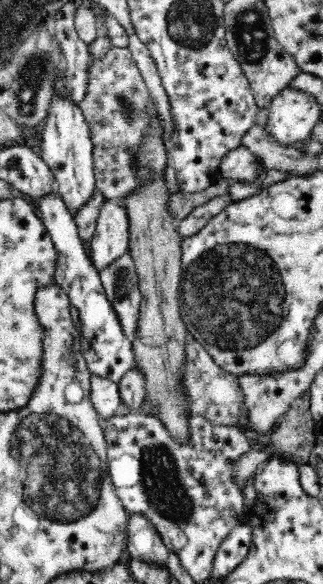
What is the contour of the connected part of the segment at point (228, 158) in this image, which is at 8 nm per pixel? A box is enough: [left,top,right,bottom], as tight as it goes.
[220,146,260,183]

